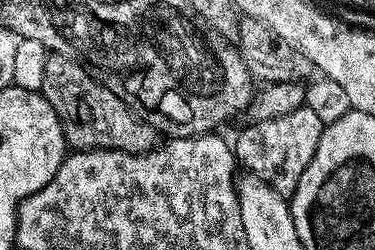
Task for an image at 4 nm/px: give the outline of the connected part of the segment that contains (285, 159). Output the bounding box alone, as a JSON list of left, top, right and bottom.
[232,104,324,196]

